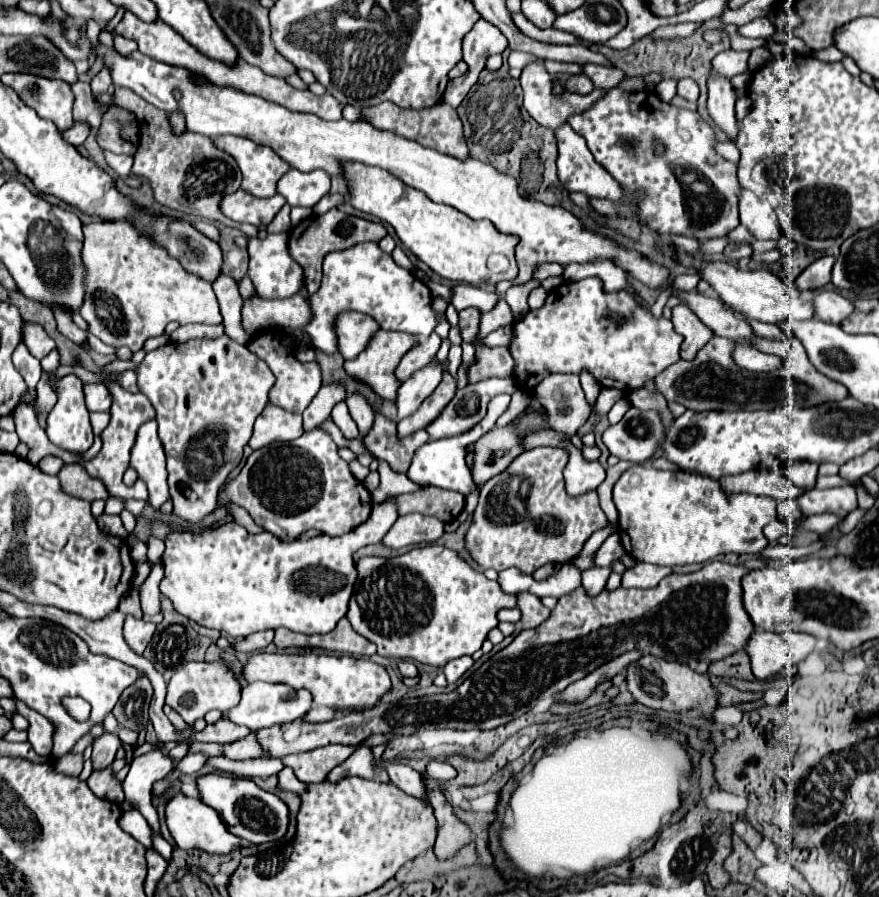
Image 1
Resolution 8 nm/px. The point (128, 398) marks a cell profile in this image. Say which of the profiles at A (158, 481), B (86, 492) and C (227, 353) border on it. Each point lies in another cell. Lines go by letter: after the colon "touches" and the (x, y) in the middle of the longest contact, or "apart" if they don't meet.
A: touches (135, 439)
B: touches (96, 477)
C: touches (150, 402)

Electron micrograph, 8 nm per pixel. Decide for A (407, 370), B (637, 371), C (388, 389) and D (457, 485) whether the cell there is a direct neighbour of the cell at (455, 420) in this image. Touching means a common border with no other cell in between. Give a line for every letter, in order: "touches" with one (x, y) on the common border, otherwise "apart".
A: apart
B: touches (516, 382)
C: apart
D: touches (460, 433)

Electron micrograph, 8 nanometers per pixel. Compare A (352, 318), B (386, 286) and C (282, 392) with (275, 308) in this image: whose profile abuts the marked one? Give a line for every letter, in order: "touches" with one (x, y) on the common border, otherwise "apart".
A: apart
B: touches (309, 322)
C: touches (271, 328)

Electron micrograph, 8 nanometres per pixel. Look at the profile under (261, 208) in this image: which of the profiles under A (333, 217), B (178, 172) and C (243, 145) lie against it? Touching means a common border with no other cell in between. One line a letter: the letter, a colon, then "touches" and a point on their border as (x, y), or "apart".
A: apart
B: touches (228, 217)
C: touches (257, 196)

